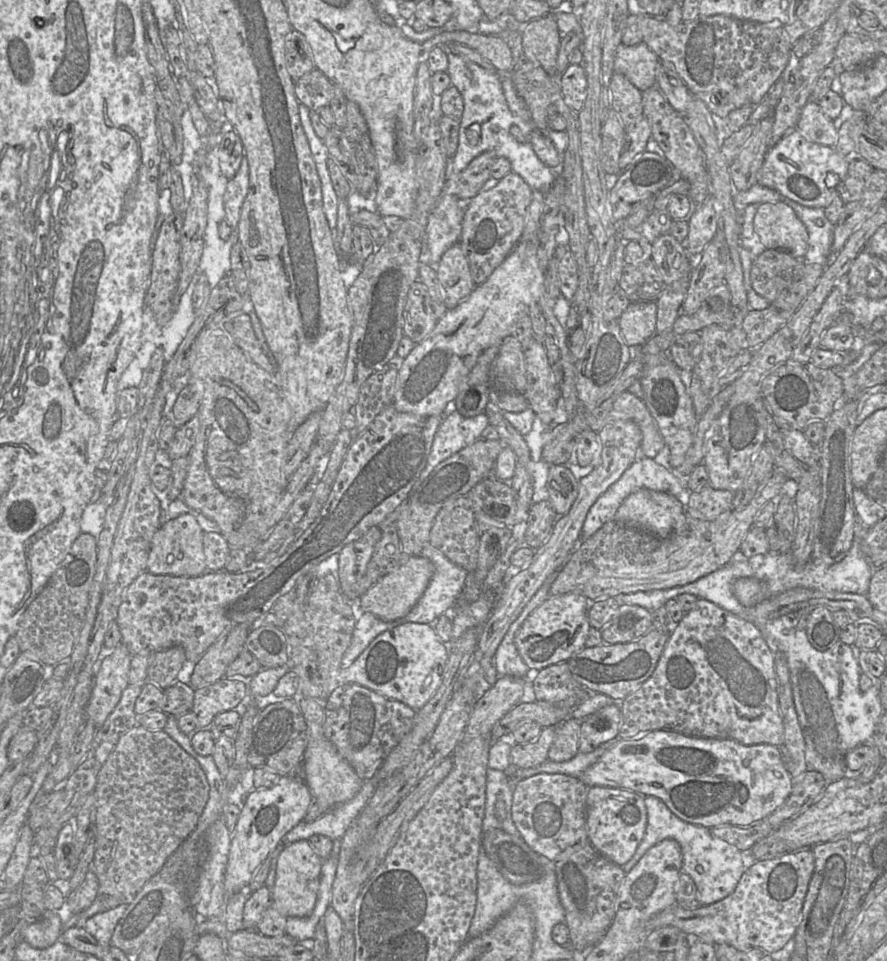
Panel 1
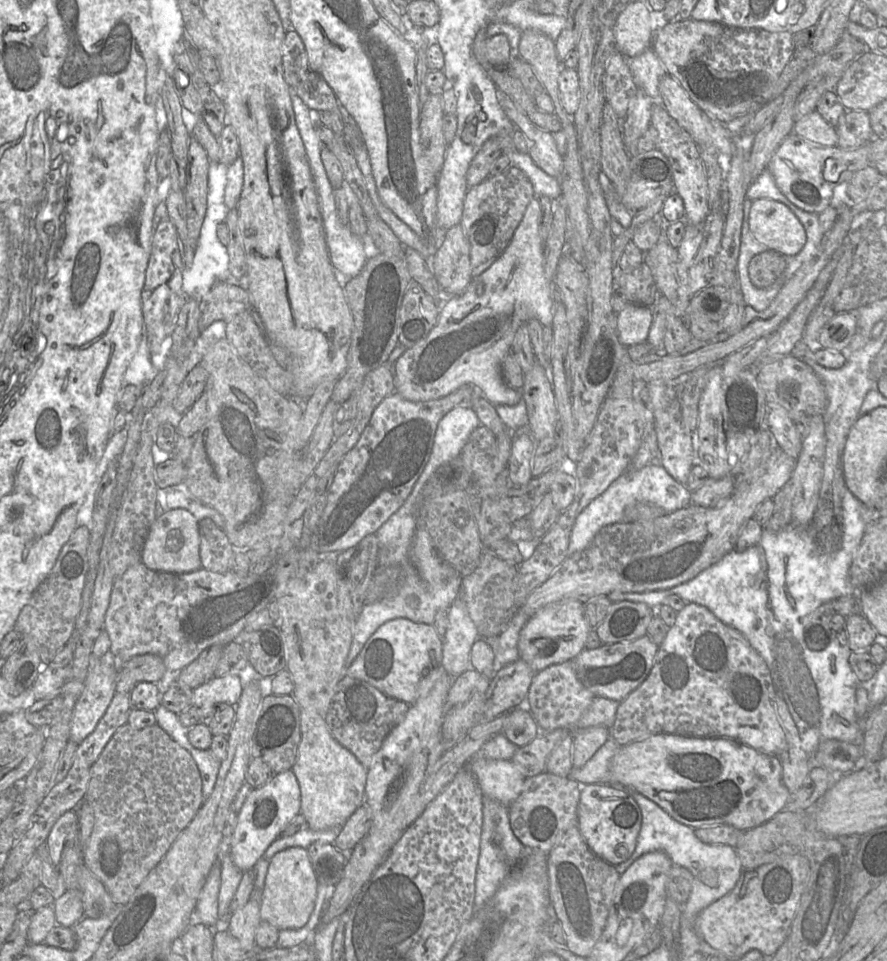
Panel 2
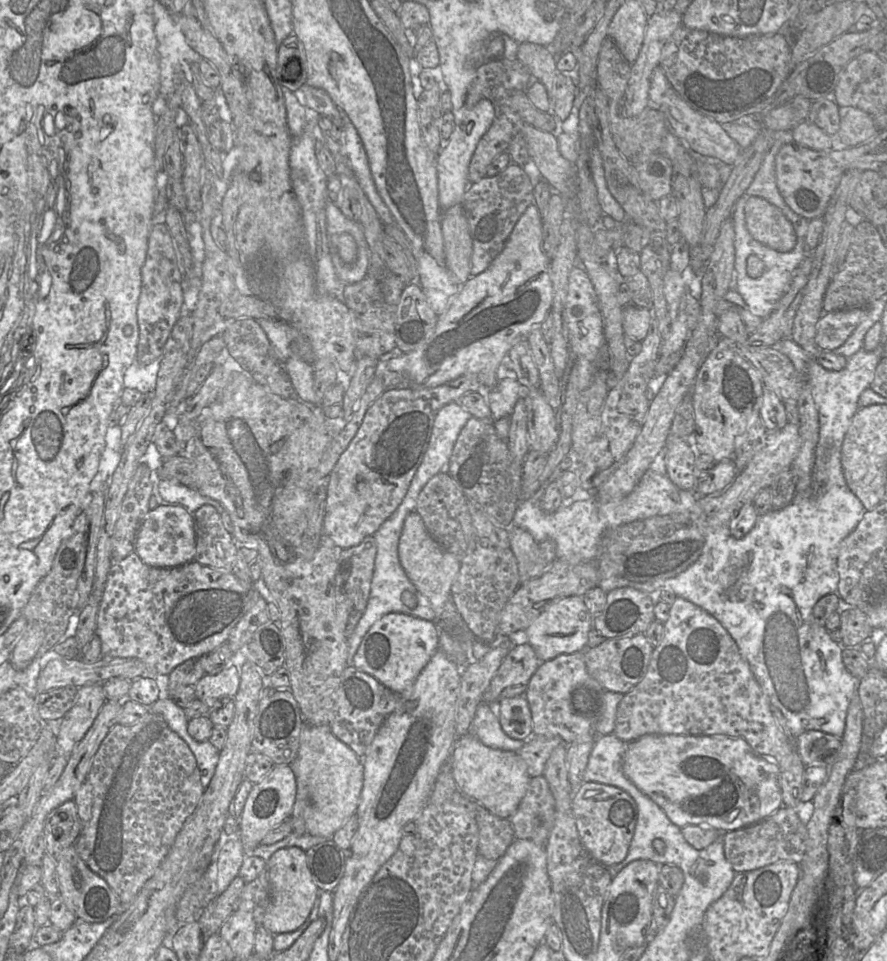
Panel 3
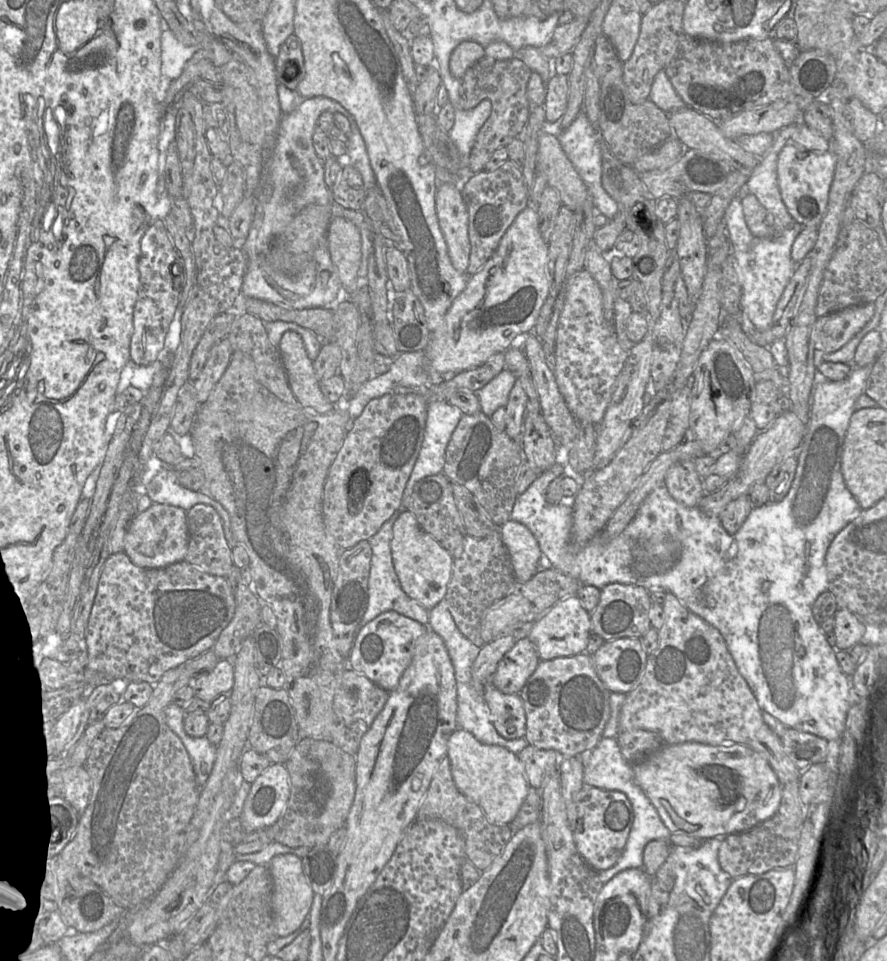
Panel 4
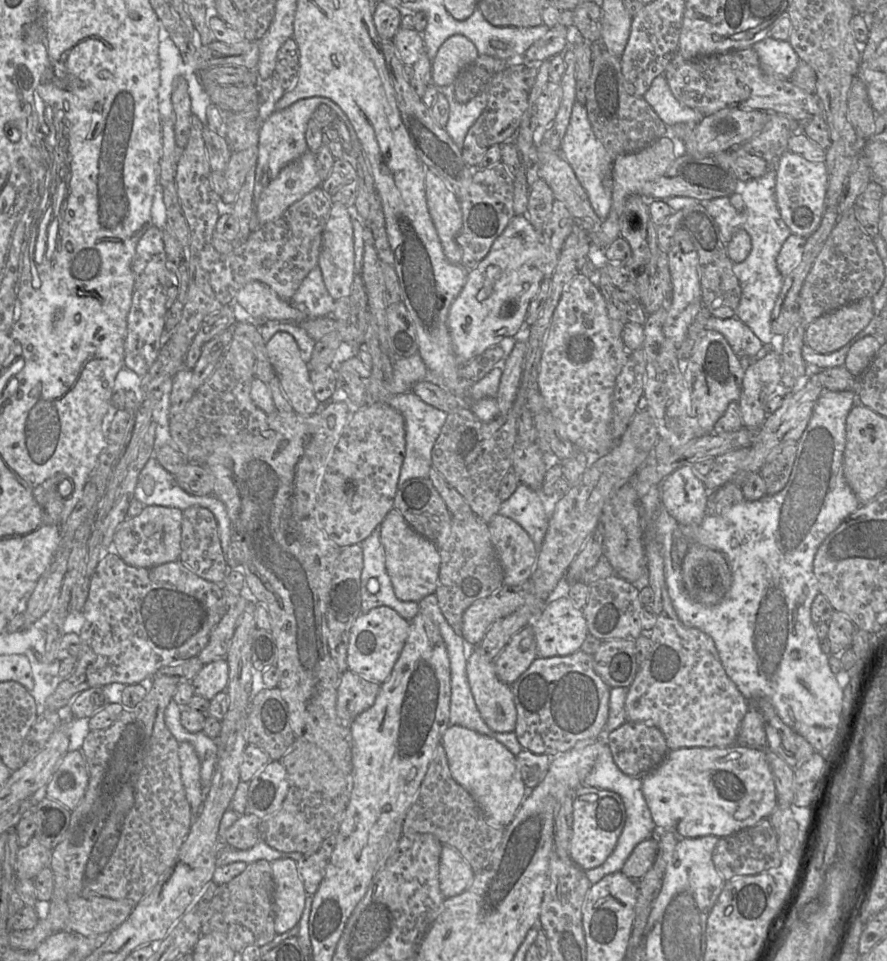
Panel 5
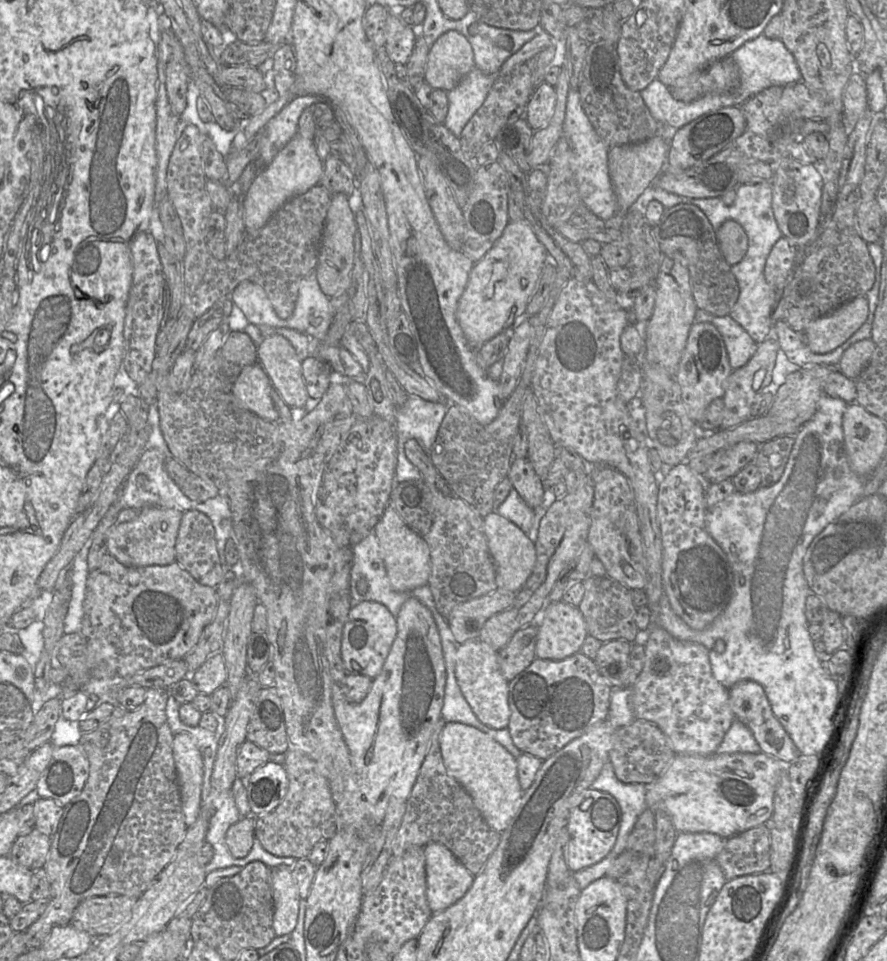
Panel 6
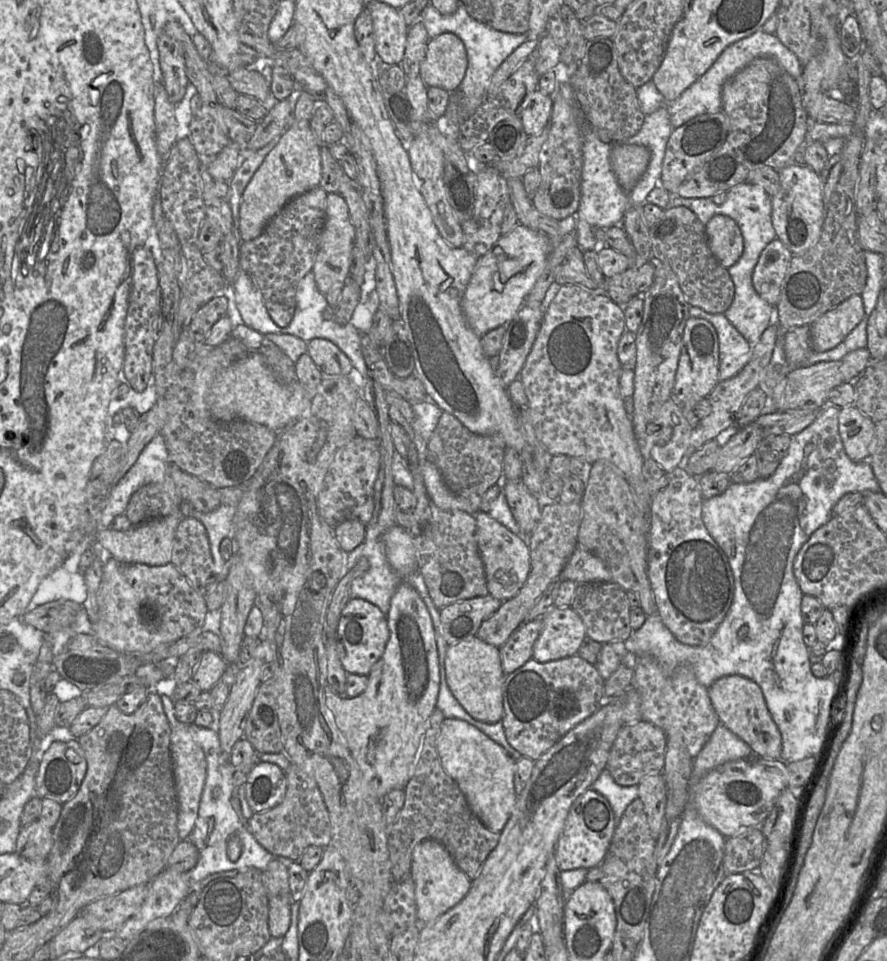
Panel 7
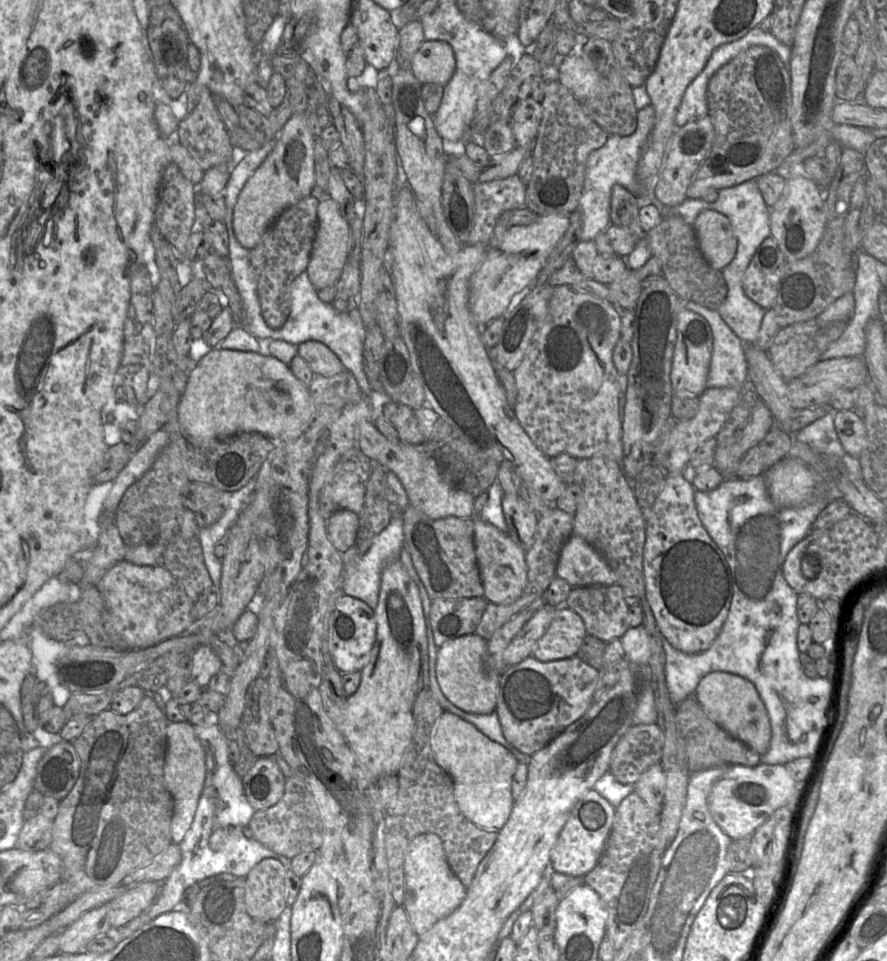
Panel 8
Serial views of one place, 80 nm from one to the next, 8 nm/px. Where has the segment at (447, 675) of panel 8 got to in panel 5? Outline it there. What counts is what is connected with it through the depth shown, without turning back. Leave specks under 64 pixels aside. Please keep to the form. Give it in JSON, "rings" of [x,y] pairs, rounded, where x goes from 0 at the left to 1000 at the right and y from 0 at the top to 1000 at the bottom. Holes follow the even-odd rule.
{"rings":[[[541,673],[530,677],[526,688],[526,704],[531,720],[540,741],[547,752],[558,762],[579,762],[583,749],[583,740],[579,732],[576,714],[566,710],[558,697],[558,687],[552,687],[546,682]]]}

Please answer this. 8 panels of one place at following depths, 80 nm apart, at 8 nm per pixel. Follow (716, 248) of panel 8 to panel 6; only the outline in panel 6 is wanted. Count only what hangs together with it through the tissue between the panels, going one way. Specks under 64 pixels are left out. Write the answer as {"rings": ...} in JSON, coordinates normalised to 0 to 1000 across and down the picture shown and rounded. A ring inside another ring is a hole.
{"rings":[[[817,230],[807,239],[807,248],[811,258],[823,277],[833,274],[841,265],[843,246],[832,231]]]}

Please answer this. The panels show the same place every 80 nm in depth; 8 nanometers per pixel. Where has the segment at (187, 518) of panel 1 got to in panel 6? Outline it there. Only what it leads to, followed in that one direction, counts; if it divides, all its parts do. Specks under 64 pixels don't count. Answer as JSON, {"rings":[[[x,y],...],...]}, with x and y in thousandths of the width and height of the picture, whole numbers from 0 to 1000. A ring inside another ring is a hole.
{"rings":[[[162,528],[152,540],[126,547],[120,555],[123,576],[147,590],[189,588],[197,584],[197,566],[206,533],[194,529]]]}

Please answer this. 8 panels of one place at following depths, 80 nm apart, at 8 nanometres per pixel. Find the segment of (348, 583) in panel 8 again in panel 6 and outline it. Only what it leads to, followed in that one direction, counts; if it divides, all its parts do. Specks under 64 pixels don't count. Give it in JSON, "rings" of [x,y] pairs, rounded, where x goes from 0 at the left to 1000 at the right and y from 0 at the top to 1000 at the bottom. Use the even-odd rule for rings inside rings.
{"rings":[[[417,555],[398,568],[398,576],[395,610],[398,631],[409,625],[421,625],[432,629],[448,642],[463,618],[443,613],[425,558]]]}

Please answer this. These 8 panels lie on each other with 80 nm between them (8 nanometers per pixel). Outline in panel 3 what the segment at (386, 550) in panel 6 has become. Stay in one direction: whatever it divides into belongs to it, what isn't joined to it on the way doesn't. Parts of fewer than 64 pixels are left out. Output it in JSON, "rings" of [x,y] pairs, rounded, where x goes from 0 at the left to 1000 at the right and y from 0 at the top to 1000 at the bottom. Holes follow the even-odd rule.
{"rings":[[[463,533],[457,540],[450,561],[449,578],[459,600],[486,629],[493,647],[503,626],[508,623],[508,611],[517,591],[519,583],[503,573],[481,553],[474,536]]]}

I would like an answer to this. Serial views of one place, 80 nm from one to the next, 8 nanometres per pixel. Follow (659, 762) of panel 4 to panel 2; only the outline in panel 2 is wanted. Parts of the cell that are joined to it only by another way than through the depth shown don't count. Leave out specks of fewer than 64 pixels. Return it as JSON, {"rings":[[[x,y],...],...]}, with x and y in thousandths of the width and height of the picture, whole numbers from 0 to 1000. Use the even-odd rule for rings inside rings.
{"rings":[[[738,764],[700,776],[688,795],[688,815],[710,819],[743,838],[760,853],[780,861],[823,858],[841,865],[853,861],[884,843],[891,824],[882,814],[880,791],[868,785],[816,767],[781,767]]]}

